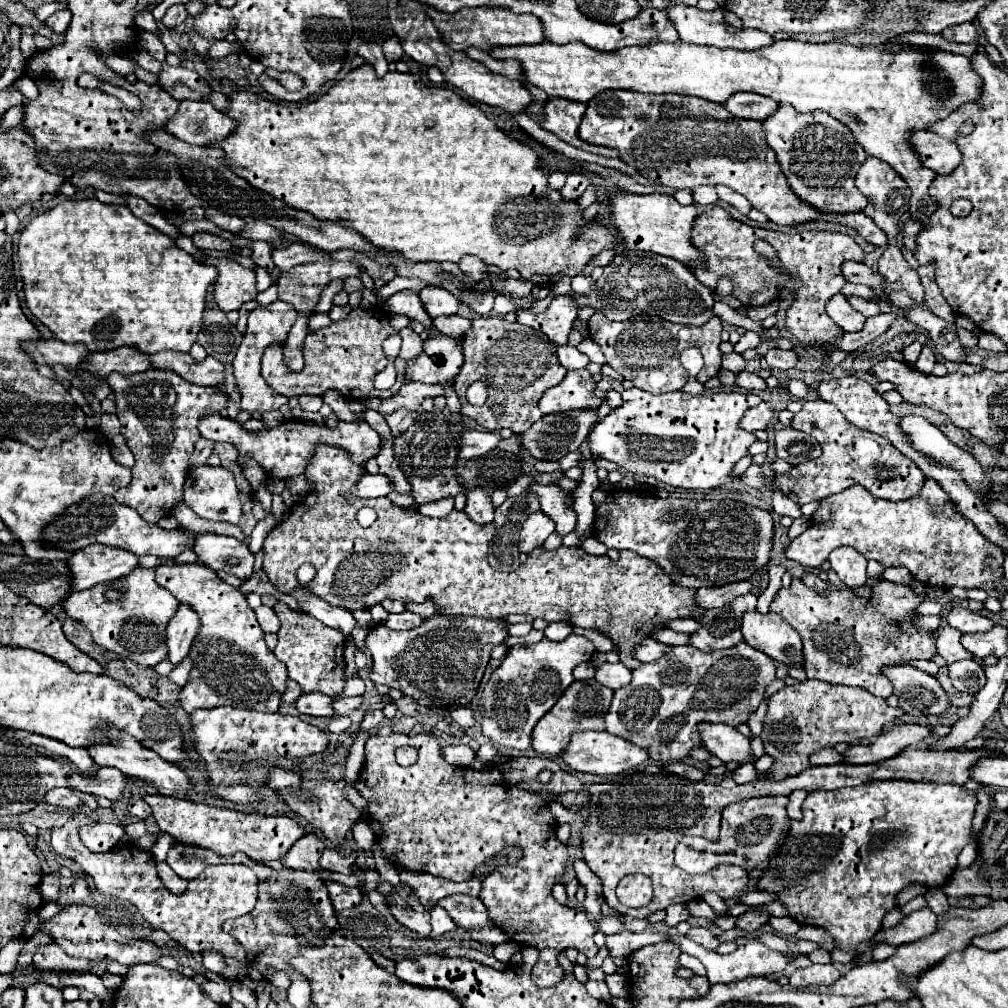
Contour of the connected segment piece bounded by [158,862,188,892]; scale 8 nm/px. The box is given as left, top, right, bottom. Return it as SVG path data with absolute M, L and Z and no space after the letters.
M158 862L158 876L162 878L164 886L168 890L174 890L174 892L184 892L184 888L188 886L188 880L180 878L178 874L174 874L174 870L166 864L166 862Z

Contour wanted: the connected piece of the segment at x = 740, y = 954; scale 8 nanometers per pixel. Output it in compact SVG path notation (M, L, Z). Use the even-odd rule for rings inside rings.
M680 938L678 942L680 950L686 952L686 954L692 954L696 956L708 970L708 980L710 984L728 984L728 982L734 982L734 980L742 980L746 976L764 976L768 972L780 972L788 966L788 962L797 959L799 956L796 953L784 954L784 952L776 952L776 950L770 950L768 946L764 946L760 940L756 938L748 938L742 946L738 946L738 950L734 950L732 954L718 954L718 952L712 952L712 950L706 950L702 946L698 946L696 942L692 942L690 938Z

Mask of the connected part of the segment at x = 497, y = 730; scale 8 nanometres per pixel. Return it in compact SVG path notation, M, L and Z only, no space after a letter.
M570 634L562 642L550 642L542 638L538 644L512 646L502 664L490 676L478 702L482 734L492 736L492 744L498 746L518 750L530 748L536 722L558 702L564 690L574 682L572 670L580 662L588 662L592 654L594 644L578 634Z

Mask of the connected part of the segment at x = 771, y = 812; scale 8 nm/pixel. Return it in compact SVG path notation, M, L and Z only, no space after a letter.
M764 796L764 798L750 798L744 802L728 804L722 810L722 826L718 840L704 840L704 838L684 838L676 846L676 866L689 874L704 874L714 870L722 864L736 864L752 876L760 876L772 854L784 842L786 830L790 826L790 818L786 814L788 796Z

